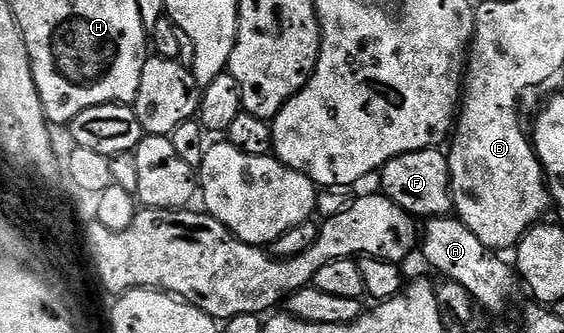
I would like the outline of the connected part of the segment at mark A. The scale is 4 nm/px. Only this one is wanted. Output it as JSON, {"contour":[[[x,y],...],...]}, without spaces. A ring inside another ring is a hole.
{"contour":[[[458,216],[432,217],[421,229],[421,253],[423,257],[436,269],[440,278],[461,283],[465,291],[474,299],[476,306],[499,313],[511,301],[517,285],[517,273],[510,264],[502,261],[500,254],[485,247],[469,227],[459,220]]]}

